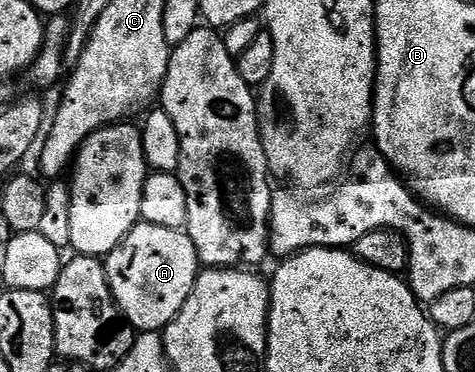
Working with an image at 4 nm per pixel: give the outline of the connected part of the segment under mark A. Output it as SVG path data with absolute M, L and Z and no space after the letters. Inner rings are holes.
M140 223L104 258L118 310L135 331L157 333L176 319L198 282L200 262L189 233Z

